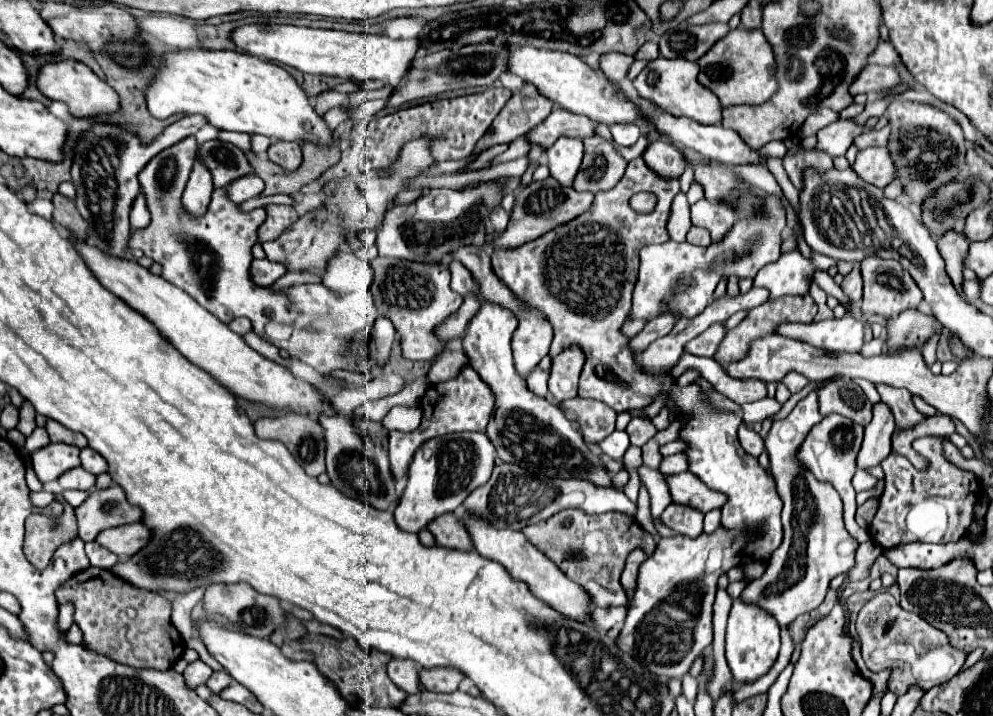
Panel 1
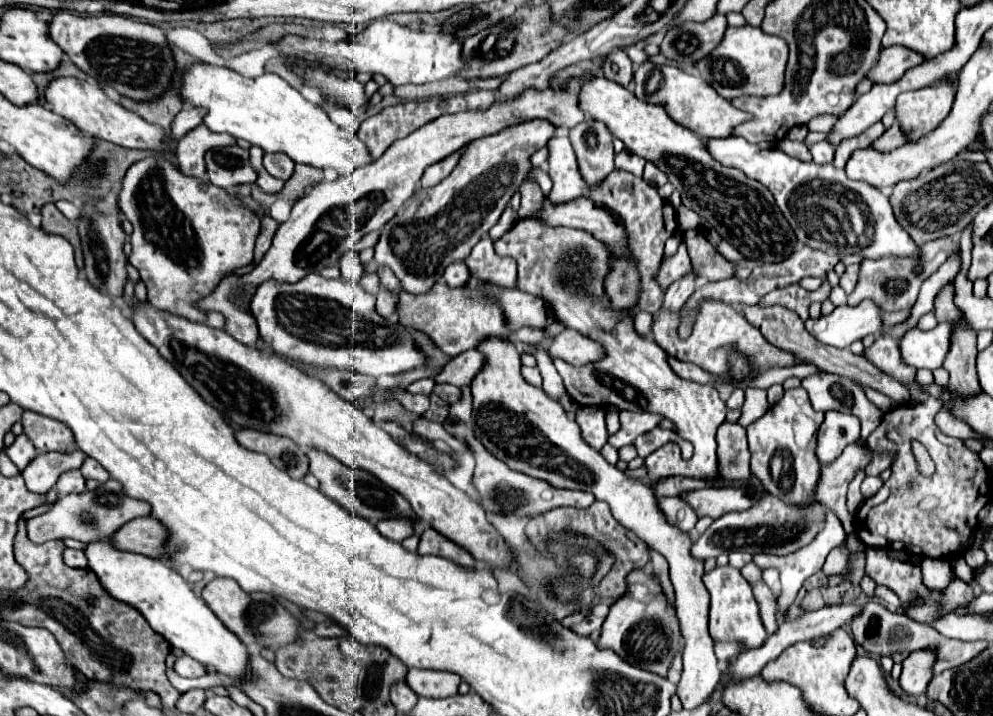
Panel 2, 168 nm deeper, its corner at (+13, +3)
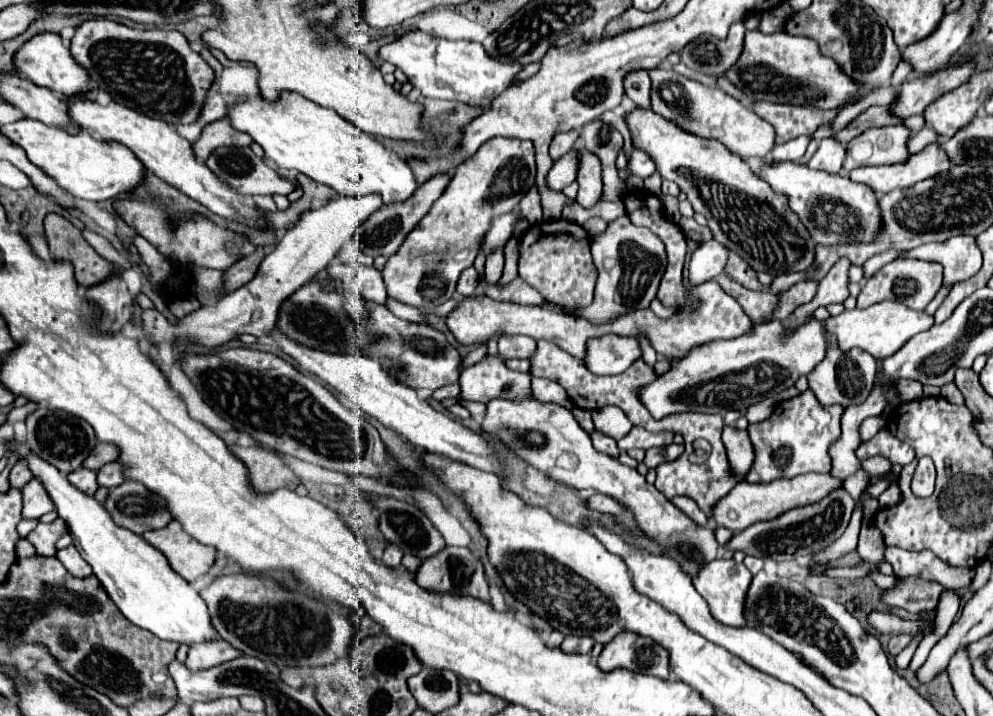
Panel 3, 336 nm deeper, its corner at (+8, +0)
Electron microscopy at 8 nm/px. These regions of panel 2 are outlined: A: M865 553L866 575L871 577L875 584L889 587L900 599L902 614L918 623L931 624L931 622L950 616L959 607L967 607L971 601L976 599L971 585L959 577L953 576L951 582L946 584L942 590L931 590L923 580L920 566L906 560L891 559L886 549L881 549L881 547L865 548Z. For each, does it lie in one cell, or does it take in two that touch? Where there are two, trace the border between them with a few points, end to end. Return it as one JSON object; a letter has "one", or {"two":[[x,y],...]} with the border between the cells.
{"A":"one"}

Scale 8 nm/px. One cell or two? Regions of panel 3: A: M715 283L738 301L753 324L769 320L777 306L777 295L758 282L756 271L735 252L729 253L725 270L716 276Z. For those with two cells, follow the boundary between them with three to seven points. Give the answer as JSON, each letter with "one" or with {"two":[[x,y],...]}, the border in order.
{"A":{"two":[[722,271],[744,287],[757,290],[766,288]]}}

